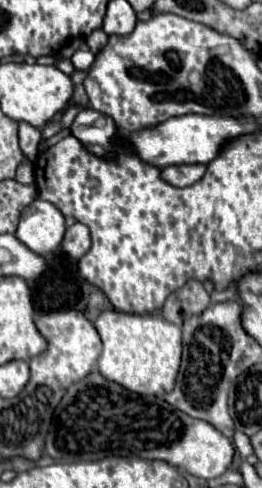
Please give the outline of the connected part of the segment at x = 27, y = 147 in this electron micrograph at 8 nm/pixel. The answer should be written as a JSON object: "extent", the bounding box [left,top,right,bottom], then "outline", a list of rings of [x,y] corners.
{"extent":[18,123,42,161],"outline":[[[20,123],[18,139],[20,139],[20,149],[22,149],[24,157],[28,161],[34,161],[36,155],[38,155],[38,143],[42,139],[40,127],[32,127],[30,123]]]}

